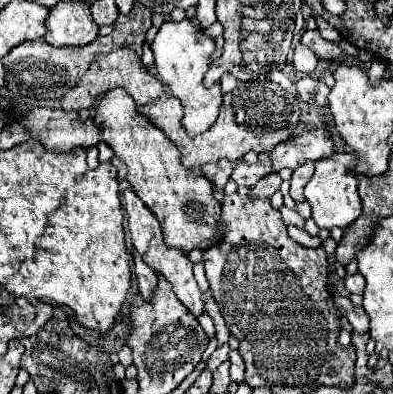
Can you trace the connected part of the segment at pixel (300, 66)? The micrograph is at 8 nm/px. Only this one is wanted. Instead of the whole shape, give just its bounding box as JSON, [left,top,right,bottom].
[293,45,319,75]

